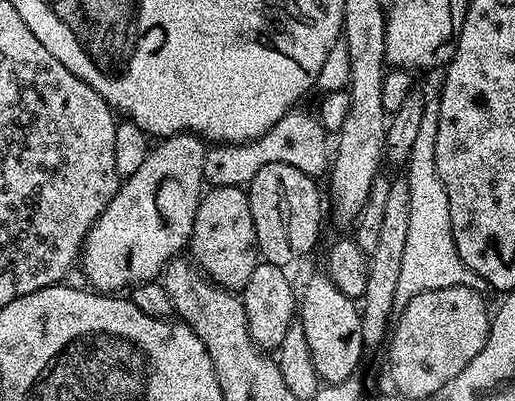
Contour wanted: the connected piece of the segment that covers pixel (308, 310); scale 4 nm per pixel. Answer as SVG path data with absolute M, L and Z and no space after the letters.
M319 273L308 284L304 291L298 295L298 323L306 335L306 342L310 349L310 359L313 361L317 377L325 384L344 383L357 374L356 366L360 363L360 357L366 353L366 346L362 337L362 321L360 320L360 307L357 300L346 297L342 289L338 289L328 280L327 274Z

